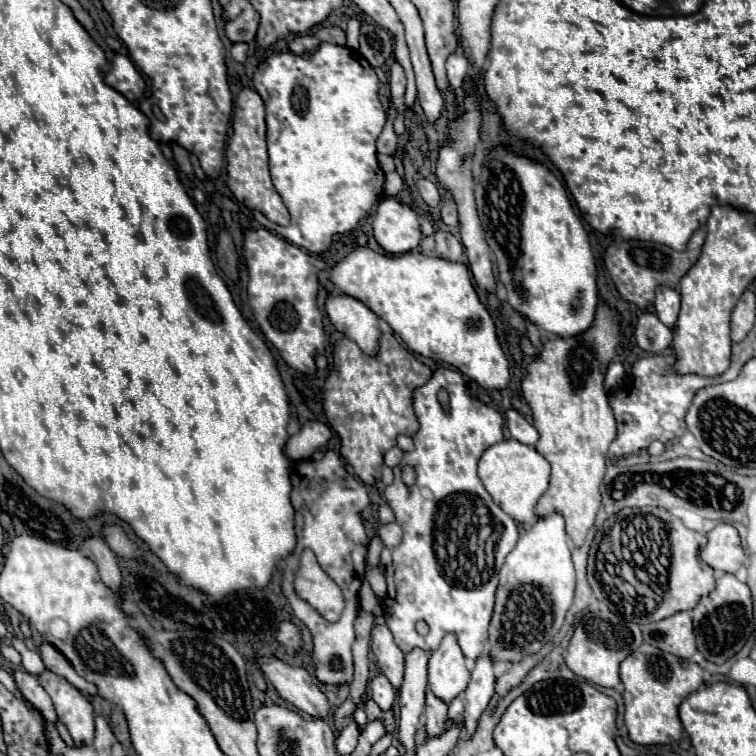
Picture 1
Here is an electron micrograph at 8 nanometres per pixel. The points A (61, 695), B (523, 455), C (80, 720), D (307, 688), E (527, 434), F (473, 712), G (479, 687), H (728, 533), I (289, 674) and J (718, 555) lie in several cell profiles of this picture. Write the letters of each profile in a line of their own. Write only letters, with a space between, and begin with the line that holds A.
A C
B
D I
E
F G
H J

